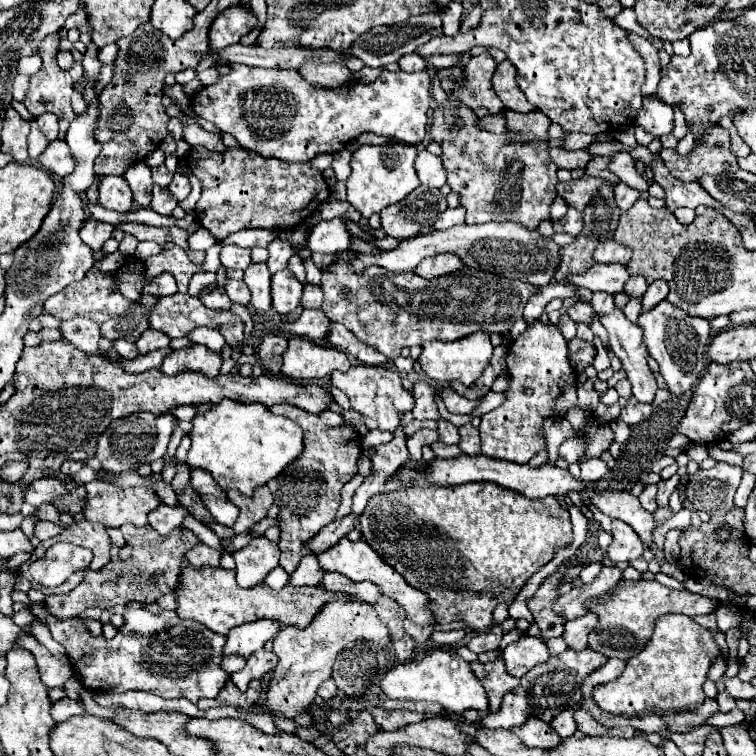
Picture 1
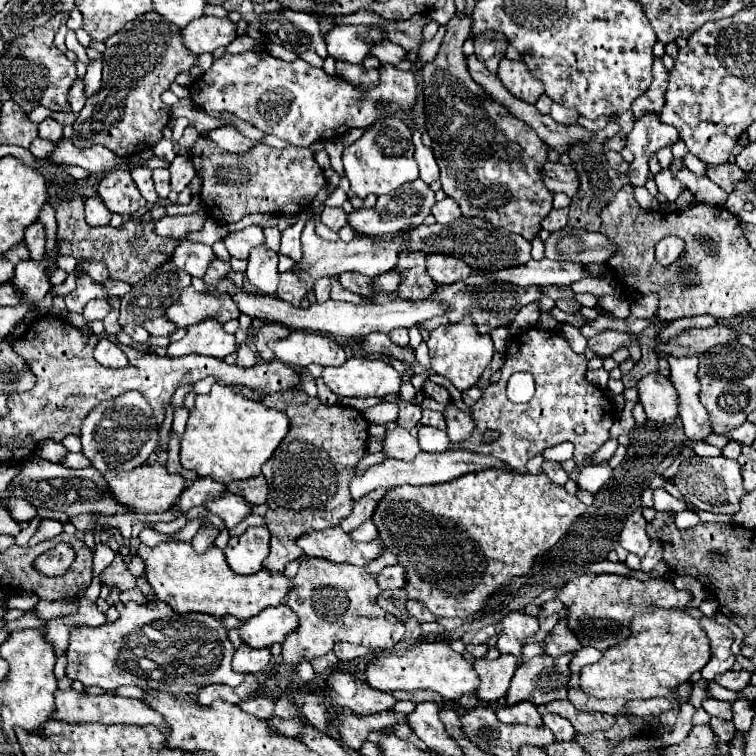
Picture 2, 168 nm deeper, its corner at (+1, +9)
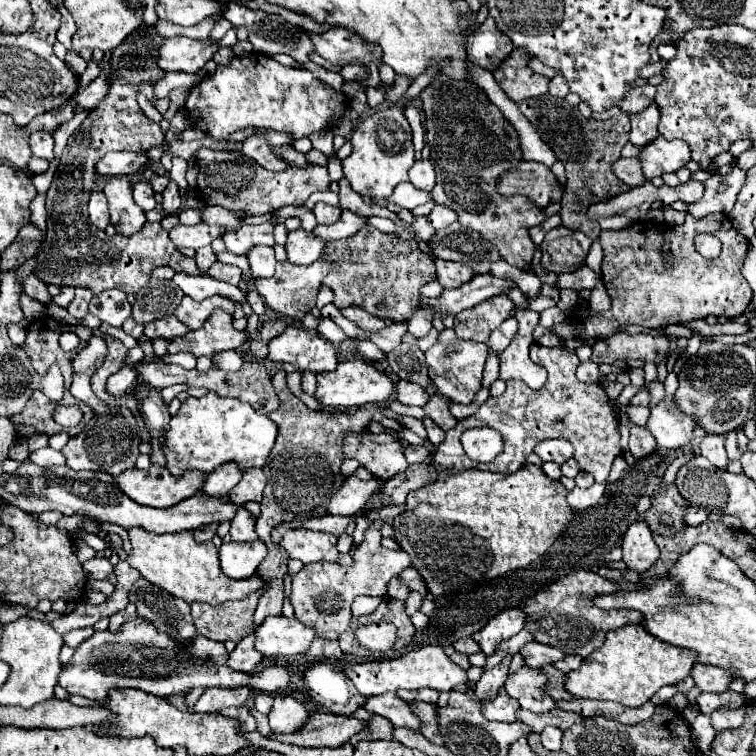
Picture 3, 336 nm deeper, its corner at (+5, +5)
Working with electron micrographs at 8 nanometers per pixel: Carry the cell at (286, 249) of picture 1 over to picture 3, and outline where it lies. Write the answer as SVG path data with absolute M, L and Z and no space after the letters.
M301 227L295 231L289 231L287 235L285 251L287 251L289 263L309 265L315 259L319 259L319 255L323 255L323 249L325 249L325 241L315 233L307 233Z

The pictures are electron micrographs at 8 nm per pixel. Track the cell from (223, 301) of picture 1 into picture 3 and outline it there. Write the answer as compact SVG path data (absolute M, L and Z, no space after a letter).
M207 245L207 247L201 247L201 249L197 251L197 255L195 255L195 261L197 261L197 267L199 267L201 275L205 275L205 273L211 269L211 265L217 261L217 257L215 257L213 249Z

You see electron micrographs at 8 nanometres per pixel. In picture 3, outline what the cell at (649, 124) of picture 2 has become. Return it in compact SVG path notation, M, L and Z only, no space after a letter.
M659 135L657 139L641 147L637 157L643 167L643 177L651 181L653 177L659 177L661 173L681 169L691 159L691 153L689 153L687 143L677 141L677 139L667 141Z

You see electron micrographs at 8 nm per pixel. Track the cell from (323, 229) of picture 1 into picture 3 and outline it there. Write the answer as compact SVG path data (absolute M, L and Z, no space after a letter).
M317 203L315 209L313 209L313 213L315 213L319 225L333 225L333 223L339 219L341 209L339 209L339 207L325 205L325 203Z

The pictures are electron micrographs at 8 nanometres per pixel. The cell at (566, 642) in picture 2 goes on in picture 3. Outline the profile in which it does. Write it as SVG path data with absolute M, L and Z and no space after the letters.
M537 641L525 645L521 649L521 655L525 657L525 665L529 665L529 667L543 667L543 665L555 663L555 661L565 657L565 653L559 651L557 647L543 645L543 643L537 643Z

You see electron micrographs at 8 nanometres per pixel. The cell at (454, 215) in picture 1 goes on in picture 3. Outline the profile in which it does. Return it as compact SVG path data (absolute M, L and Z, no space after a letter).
M435 205L435 209L427 215L429 223L435 227L435 229L445 229L447 225L451 225L453 221L457 221L457 213L449 207L443 207L443 205Z

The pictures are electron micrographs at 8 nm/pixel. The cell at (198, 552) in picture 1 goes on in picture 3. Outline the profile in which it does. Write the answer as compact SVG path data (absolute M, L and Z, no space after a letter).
M211 523L205 529L195 529L193 537L195 537L197 543L207 543L207 541L211 541L215 537L215 529L217 529L217 523Z

